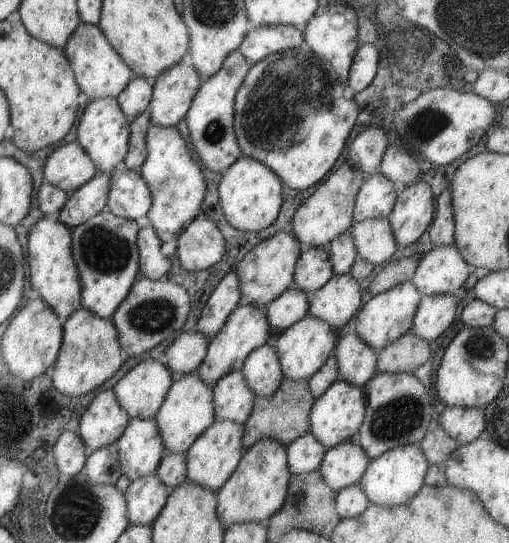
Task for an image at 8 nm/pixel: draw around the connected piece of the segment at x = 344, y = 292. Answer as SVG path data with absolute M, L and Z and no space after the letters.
M348 272L332 275L317 291L308 294L309 312L325 320L334 330L351 323L362 302L357 280Z

